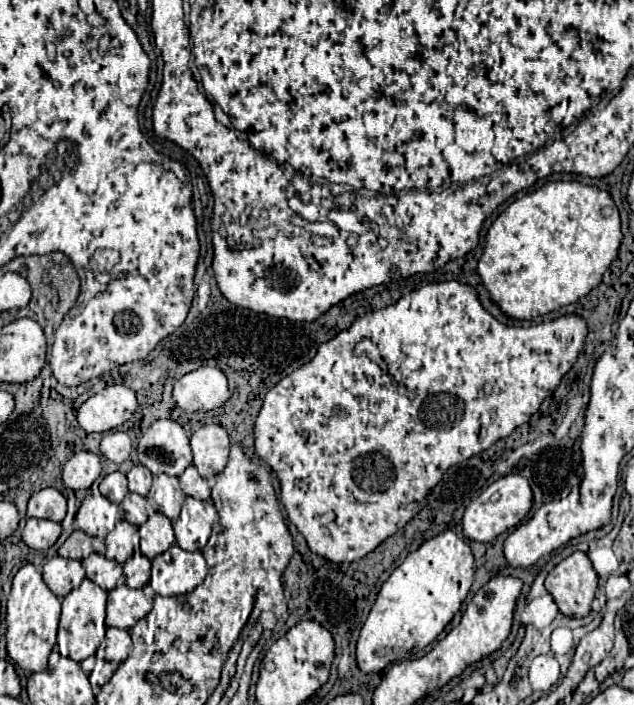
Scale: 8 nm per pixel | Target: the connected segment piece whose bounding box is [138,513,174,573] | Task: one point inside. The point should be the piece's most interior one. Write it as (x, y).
(156, 535)

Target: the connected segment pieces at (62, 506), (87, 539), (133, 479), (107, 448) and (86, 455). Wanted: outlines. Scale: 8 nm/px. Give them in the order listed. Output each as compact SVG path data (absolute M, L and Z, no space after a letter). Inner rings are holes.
M42 489L34 493L28 501L28 517L36 519L50 519L60 523L66 517L66 499L58 489Z
M74 531L58 549L58 555L64 559L86 559L90 553L104 553L104 541L86 535L84 531Z
M134 465L130 471L128 471L128 489L132 493L138 493L138 495L146 495L150 491L150 485L152 485L152 473L144 467L144 465Z
M110 431L104 435L102 443L100 443L100 451L102 455L112 461L112 463L122 463L130 457L132 451L132 441L126 433L122 431Z
M80 451L66 461L62 469L62 479L64 485L72 491L88 489L98 479L100 471L102 471L100 457L90 451Z

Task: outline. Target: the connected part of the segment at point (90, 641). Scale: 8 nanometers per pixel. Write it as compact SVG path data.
M84 579L78 589L74 589L70 595L62 599L62 617L58 625L58 649L62 655L84 661L86 657L92 657L98 649L98 645L104 641L106 631L106 591L102 591L94 581Z

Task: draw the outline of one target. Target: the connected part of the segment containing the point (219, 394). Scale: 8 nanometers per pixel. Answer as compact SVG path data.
M200 367L174 383L174 399L184 411L212 411L230 399L226 375L216 367Z

